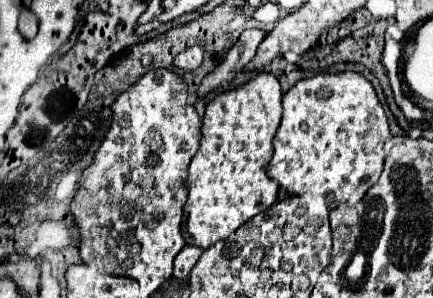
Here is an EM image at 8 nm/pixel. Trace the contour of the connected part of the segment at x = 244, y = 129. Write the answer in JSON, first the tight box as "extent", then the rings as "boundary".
{"extent":[183,74,283,250],"boundary":[[[259,74],[237,90],[217,94],[207,104],[199,150],[189,164],[189,176],[185,182],[187,202],[183,206],[183,214],[185,214],[187,234],[189,234],[189,238],[185,238],[187,244],[193,244],[205,250],[213,246],[215,242],[227,238],[231,232],[235,232],[239,226],[243,226],[247,220],[251,220],[259,212],[267,210],[277,200],[279,186],[277,182],[271,182],[267,178],[265,168],[273,154],[271,140],[277,134],[281,112],[283,112],[281,96],[283,96],[281,84],[273,74]]]}

